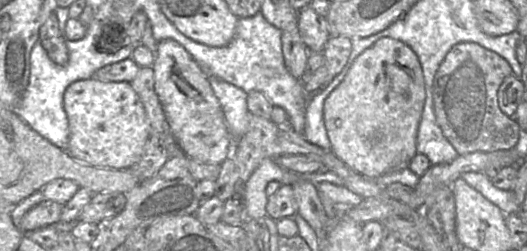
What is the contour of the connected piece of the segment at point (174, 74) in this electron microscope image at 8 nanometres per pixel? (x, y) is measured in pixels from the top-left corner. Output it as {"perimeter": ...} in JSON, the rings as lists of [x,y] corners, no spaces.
{"perimeter":[[[172,39],[158,43],[153,70],[155,92],[170,130],[184,154],[200,163],[222,165],[231,156],[233,138],[218,98],[210,86],[209,75],[181,44]]]}

